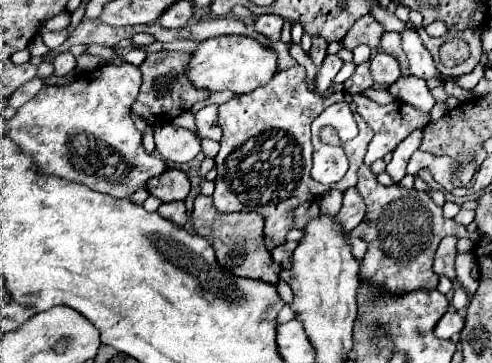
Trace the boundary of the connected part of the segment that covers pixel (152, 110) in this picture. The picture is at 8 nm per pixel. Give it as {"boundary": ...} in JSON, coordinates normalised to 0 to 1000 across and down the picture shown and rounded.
{"boundary":[[[313,143],[301,149],[293,176],[285,182],[289,193],[289,242],[285,259],[276,270],[276,281],[268,287],[268,309],[276,320],[285,320],[297,342],[305,347],[329,347],[337,336],[350,336],[350,325],[366,320],[370,309],[386,303],[398,281],[419,275],[427,264],[427,253],[419,248],[402,248],[386,231],[386,220],[374,204],[374,187],[386,165],[386,149],[378,143]]]}

